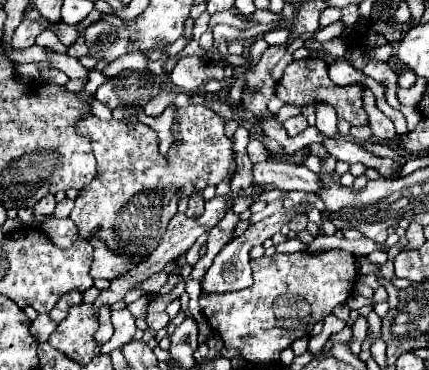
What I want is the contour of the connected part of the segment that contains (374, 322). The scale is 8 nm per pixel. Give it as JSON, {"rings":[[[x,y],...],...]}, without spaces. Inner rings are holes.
{"rings":[[[373,311],[367,315],[367,321],[369,321],[369,329],[367,329],[367,337],[363,339],[363,351],[371,349],[371,345],[379,339],[379,331],[381,331],[381,319]]]}

